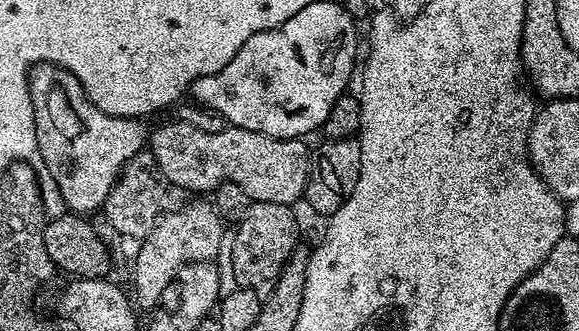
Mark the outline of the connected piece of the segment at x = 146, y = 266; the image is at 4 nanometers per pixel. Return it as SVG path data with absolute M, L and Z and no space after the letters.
M196 200L176 209L162 213L147 237L139 243L134 262L134 290L144 306L152 306L161 298L164 287L171 285L172 275L181 266L213 261L222 246L226 228L211 201Z

